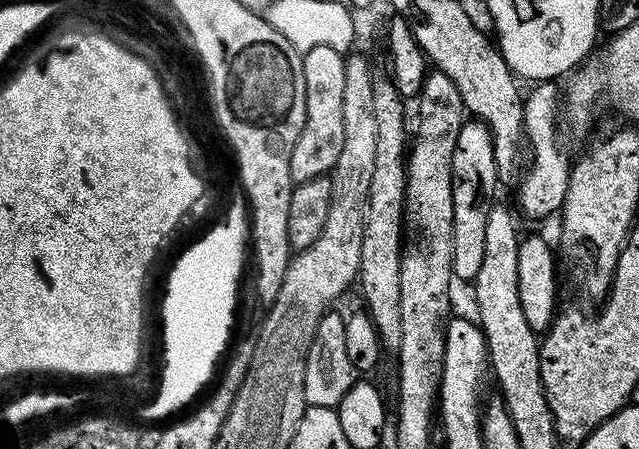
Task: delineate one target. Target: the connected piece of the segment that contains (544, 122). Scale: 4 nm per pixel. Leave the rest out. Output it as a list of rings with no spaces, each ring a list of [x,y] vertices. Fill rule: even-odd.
[[[540,81],[537,82],[535,84],[536,87],[533,89],[532,92],[527,94],[525,94],[523,96],[523,101],[524,101],[524,134],[525,136],[530,137],[530,143],[533,143],[534,146],[536,146],[536,156],[533,157],[532,159],[532,168],[529,169],[528,172],[525,173],[524,175],[524,180],[523,179],[523,175],[522,178],[519,180],[520,183],[520,188],[517,189],[516,191],[516,203],[518,206],[521,207],[522,210],[524,210],[524,215],[526,218],[528,219],[548,219],[553,216],[555,216],[557,214],[557,212],[559,212],[560,210],[560,206],[564,203],[564,198],[566,197],[566,185],[568,184],[568,172],[570,170],[570,159],[567,159],[566,156],[564,156],[564,151],[562,148],[560,148],[560,139],[558,136],[556,136],[556,111],[557,111],[557,115],[558,115],[558,108],[561,106],[562,103],[562,95],[561,92],[558,90],[557,87],[557,91],[556,91],[556,86],[557,84],[555,82],[552,81]]]

